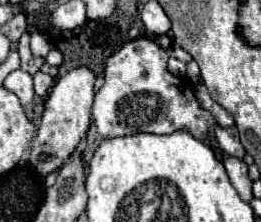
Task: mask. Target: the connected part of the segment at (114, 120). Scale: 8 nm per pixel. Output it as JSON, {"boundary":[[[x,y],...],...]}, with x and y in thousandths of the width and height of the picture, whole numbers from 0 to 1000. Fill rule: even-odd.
{"boundary":[[[533,167],[479,194],[448,239],[410,266],[402,383],[372,410],[356,464],[356,554],[387,617],[471,617],[517,599],[648,608],[709,581],[747,626],[770,626],[824,680],[824,707],[877,698],[931,716],[939,671],[916,635],[908,572],[839,572],[801,500],[770,491],[739,401],[640,311],[640,230],[571,167]],[[824,635],[824,653],[808,644]]]}

